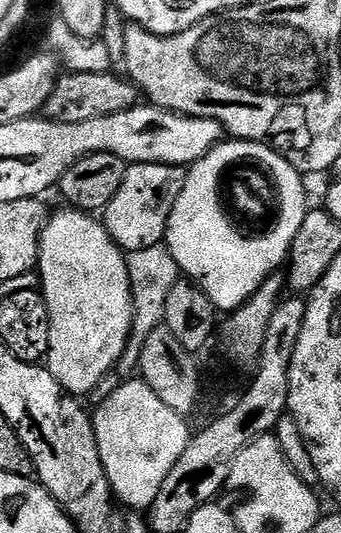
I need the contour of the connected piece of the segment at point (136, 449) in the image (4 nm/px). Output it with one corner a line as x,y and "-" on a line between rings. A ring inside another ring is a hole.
140,379
122,380
119,391
112,393
102,405
96,406
92,418
95,439
99,443
99,459
103,459
103,471
107,471
114,498
122,506
125,504
126,510
149,510
167,475
171,475
171,467
179,463
179,455
183,455
187,447
191,436
191,428
185,422
188,420
182,414
171,411
171,407
167,407
167,403
163,403
163,399
159,399
159,395
155,395
155,391
151,391
151,387

